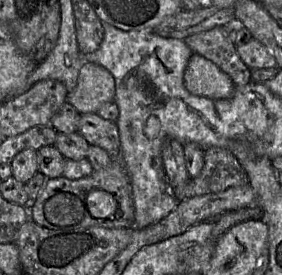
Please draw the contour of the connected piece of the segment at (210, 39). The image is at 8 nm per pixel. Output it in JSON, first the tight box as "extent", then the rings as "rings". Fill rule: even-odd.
{"extent":[184,20,251,87],"rings":[[[234,20],[234,23],[216,26],[210,30],[190,35],[184,39],[184,42],[189,46],[193,54],[202,55],[215,63],[231,78],[235,87],[245,86],[251,82],[251,70],[243,63],[236,52],[236,46],[232,42],[234,25],[238,26],[239,24]]]}

